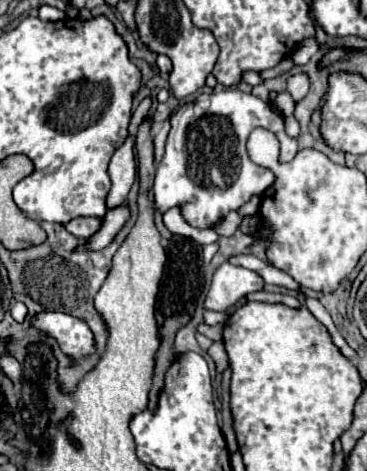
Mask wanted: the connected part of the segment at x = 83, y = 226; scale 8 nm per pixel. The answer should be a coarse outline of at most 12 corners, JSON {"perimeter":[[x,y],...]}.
{"perimeter":[[75,218],[65,230],[77,238],[99,226],[97,218]]}

